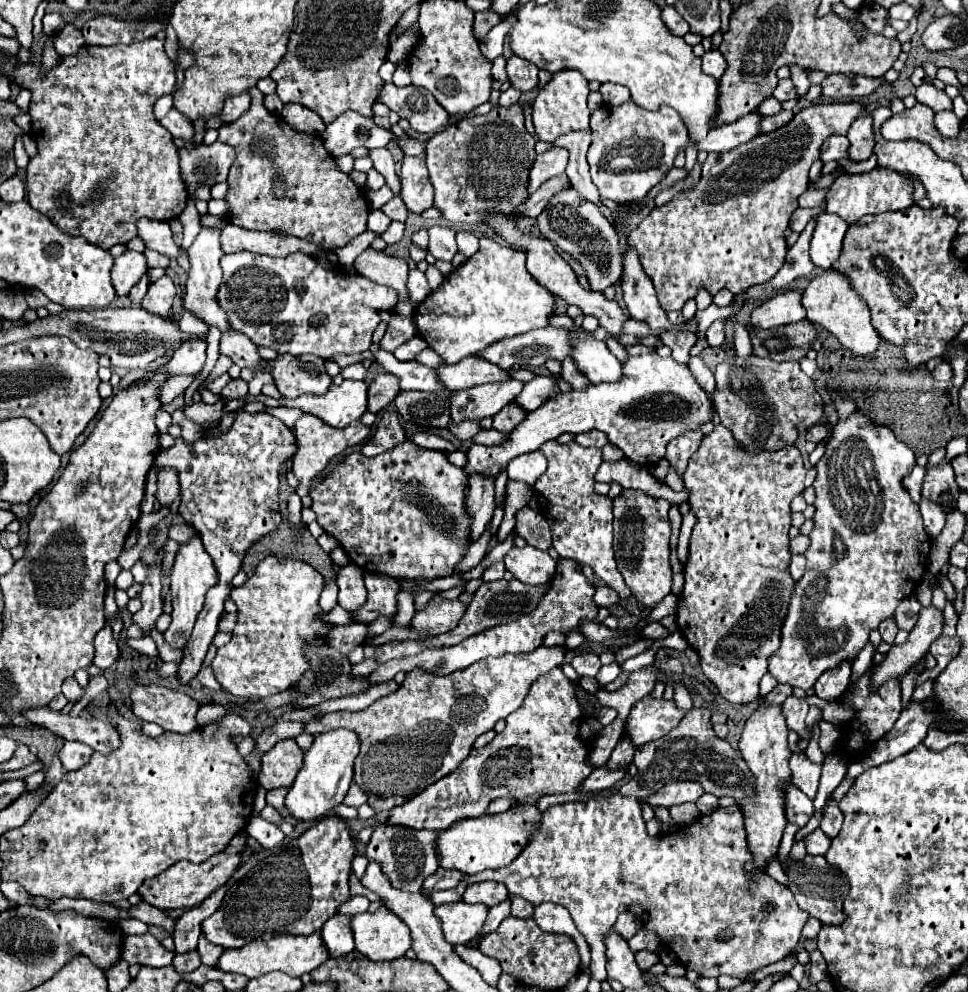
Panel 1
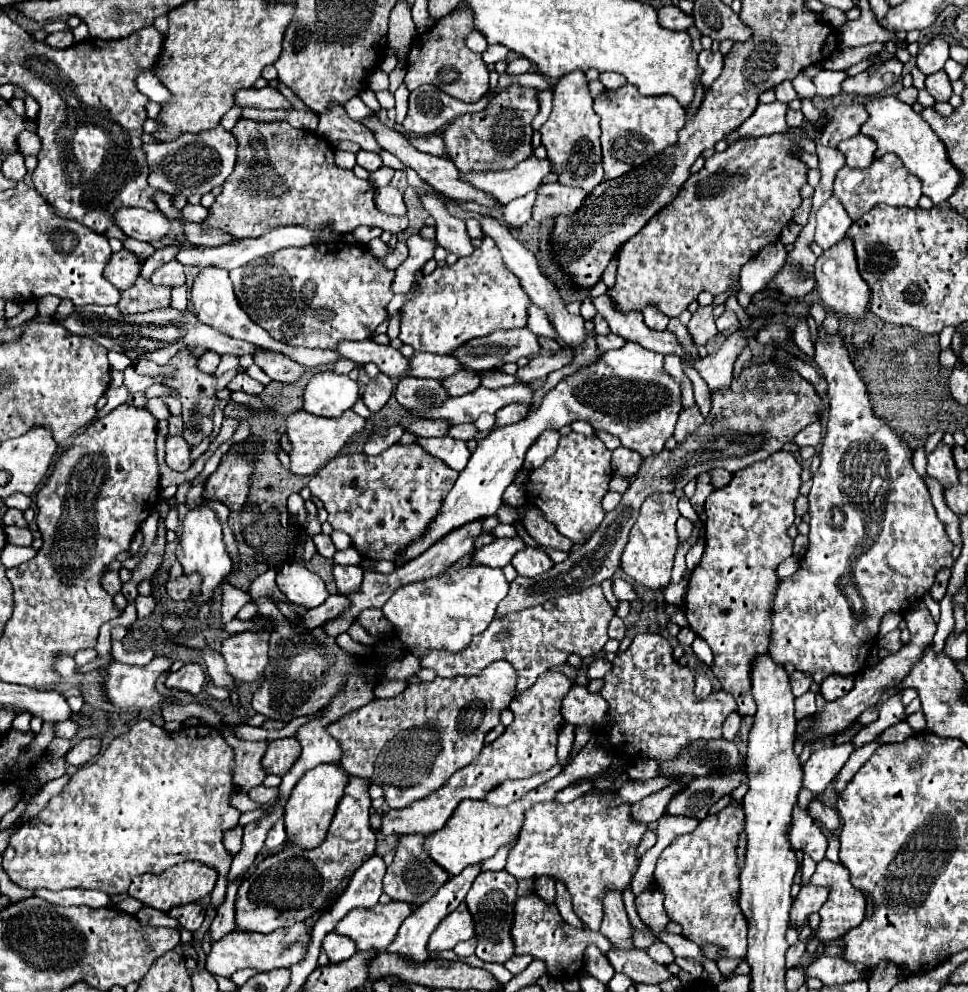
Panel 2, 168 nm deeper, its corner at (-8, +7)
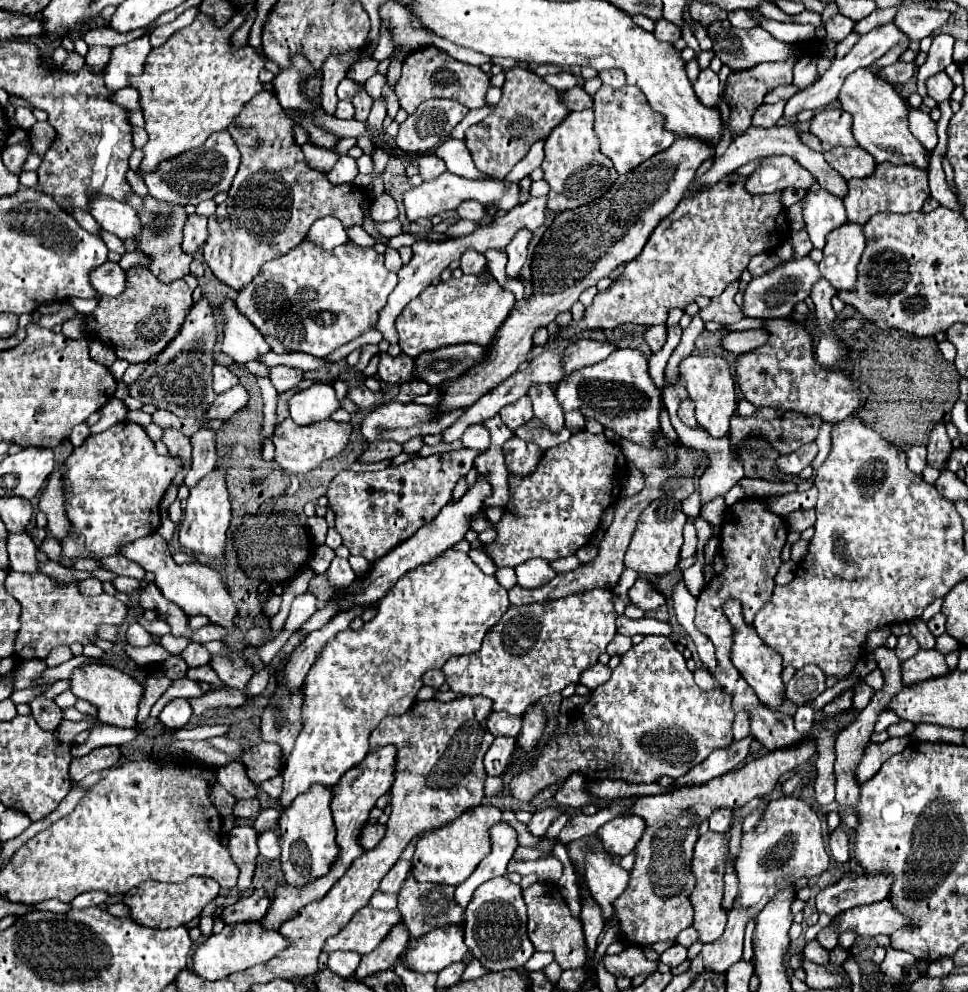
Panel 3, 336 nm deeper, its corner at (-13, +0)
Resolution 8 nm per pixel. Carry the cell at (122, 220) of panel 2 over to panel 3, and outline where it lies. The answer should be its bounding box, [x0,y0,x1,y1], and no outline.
[91,199,143,241]

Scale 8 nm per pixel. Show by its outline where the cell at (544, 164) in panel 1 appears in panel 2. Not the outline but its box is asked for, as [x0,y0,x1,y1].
[460,156,550,204]

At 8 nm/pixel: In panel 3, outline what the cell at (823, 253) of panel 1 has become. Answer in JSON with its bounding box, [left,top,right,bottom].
[803,189,847,249]

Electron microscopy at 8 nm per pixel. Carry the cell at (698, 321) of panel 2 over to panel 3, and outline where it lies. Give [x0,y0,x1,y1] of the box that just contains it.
[701,283,743,323]

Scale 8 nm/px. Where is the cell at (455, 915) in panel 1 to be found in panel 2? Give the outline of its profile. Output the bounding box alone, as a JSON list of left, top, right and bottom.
[426,902,474,952]

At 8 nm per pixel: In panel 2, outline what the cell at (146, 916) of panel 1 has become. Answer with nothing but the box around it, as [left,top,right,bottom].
[168,902,206,932]

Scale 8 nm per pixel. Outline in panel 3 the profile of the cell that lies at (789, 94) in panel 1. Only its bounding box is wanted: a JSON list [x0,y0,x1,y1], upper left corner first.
[757,101,785,127]

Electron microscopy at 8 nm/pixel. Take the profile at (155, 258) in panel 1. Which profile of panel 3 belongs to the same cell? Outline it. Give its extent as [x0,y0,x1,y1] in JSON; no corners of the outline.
[101,231,127,255]

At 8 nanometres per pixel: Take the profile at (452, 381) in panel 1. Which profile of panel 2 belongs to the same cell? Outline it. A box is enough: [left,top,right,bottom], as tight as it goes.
[408,352,462,380]

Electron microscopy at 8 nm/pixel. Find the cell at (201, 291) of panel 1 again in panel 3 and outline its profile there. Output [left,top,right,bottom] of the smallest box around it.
[215,297,269,363]

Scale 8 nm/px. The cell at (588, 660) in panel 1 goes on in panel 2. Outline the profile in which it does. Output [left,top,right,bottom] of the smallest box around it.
[586,658,612,680]

